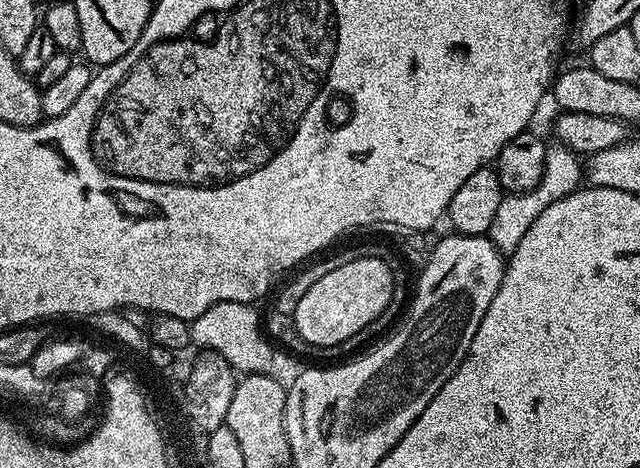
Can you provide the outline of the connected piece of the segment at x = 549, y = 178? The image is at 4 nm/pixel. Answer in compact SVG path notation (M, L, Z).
M560 146L556 148L545 158L544 164L542 160L540 179L536 181L535 185L524 190L521 196L505 195L500 201L498 210L494 210L494 218L488 223L486 236L491 240L497 253L510 254L516 249L518 242L534 222L534 218L538 218L538 214L542 214L542 210L546 210L546 206L558 202L558 198L568 196L581 187L582 168L579 162L578 164L576 162L577 153L569 152Z

